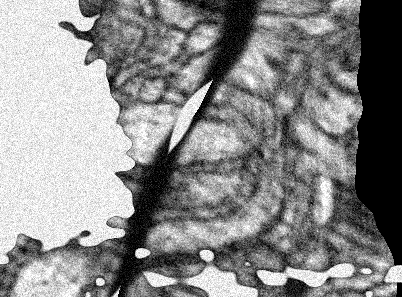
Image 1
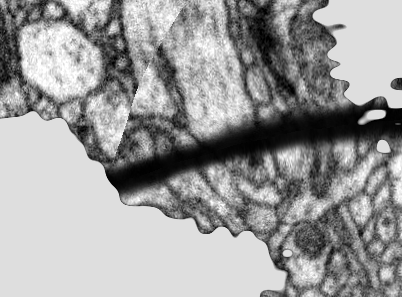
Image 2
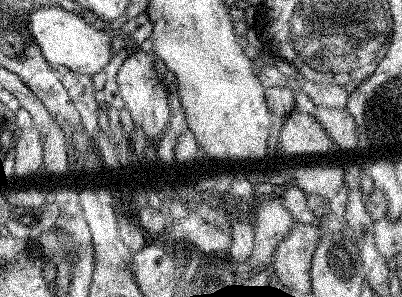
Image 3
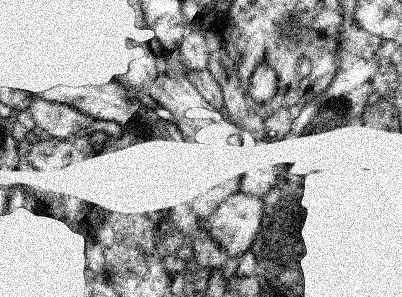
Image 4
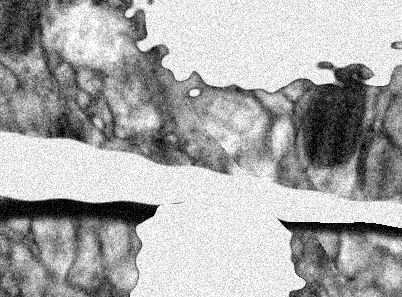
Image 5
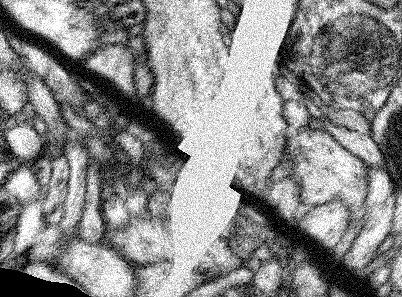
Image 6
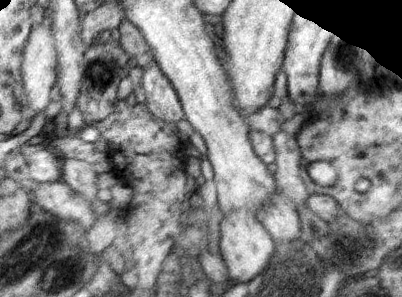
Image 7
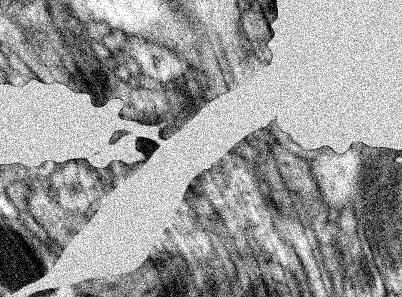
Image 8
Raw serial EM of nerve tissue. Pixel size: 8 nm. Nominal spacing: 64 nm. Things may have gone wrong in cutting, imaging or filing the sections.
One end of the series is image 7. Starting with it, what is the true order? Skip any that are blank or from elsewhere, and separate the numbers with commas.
7, 4, 8, 5, 2, 6, 3, 1

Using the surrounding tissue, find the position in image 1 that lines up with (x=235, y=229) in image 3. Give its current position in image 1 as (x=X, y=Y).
(x=313, y=169)

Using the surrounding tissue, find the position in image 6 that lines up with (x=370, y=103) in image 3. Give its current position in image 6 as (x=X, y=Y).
(x=392, y=136)

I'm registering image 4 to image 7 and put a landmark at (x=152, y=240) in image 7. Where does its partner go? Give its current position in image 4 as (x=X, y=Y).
(x=150, y=284)

